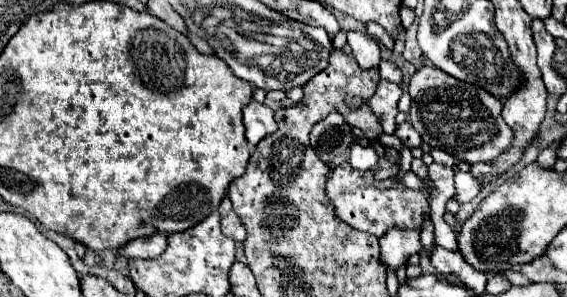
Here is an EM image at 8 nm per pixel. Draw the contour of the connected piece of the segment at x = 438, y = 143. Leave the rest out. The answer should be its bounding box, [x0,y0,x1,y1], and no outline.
[408,67,512,165]

